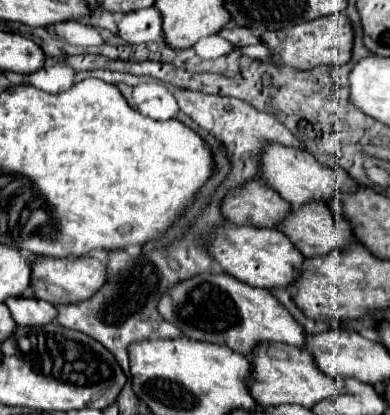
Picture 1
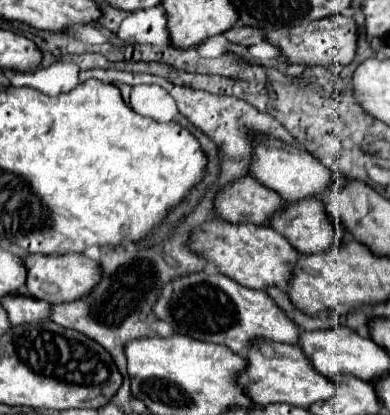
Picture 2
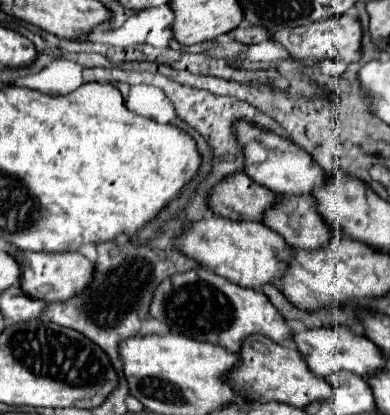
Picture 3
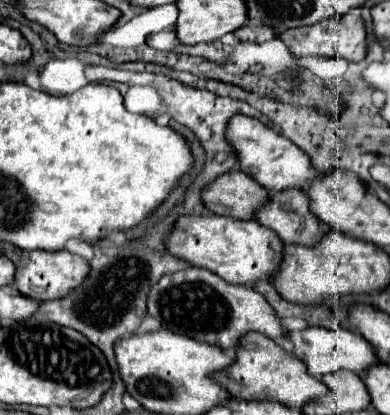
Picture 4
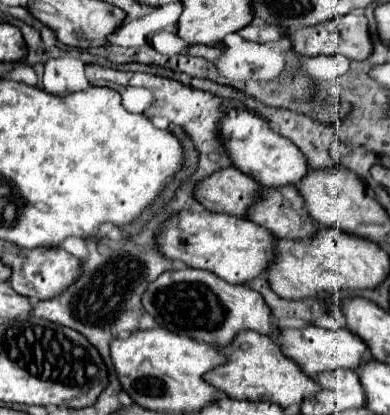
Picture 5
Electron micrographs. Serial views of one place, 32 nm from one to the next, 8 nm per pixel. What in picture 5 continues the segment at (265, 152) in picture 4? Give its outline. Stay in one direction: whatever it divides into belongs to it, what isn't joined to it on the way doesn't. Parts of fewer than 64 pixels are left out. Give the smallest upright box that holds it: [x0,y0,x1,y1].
[220,106,308,186]

